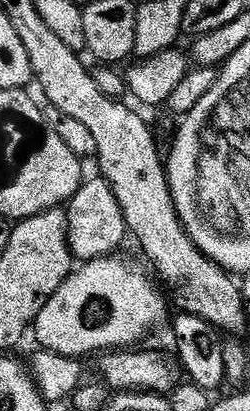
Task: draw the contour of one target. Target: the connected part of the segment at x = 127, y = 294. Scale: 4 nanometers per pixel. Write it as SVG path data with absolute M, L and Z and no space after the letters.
M108 256L82 263L63 281L61 288L57 288L57 292L47 301L45 308L41 308L38 318L33 323L33 335L35 334L42 349L60 354L62 358L83 360L86 359L86 354L95 354L98 350L114 352L138 347L141 343L139 341L154 326L162 324L163 317L167 314L167 306L169 310L168 299L162 293L159 295L155 291L154 281L151 283L137 267L130 266L125 259L119 257Z

